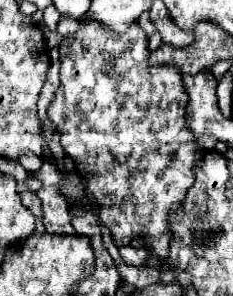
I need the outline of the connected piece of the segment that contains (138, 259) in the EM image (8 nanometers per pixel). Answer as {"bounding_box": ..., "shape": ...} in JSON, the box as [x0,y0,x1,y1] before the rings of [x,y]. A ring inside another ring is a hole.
{"bounding_box":[120,246,148,268],"shape":[[[120,246],[120,254],[122,254],[122,260],[130,266],[136,266],[136,268],[146,268],[148,264],[148,250],[146,248],[132,248],[132,246]]]}

